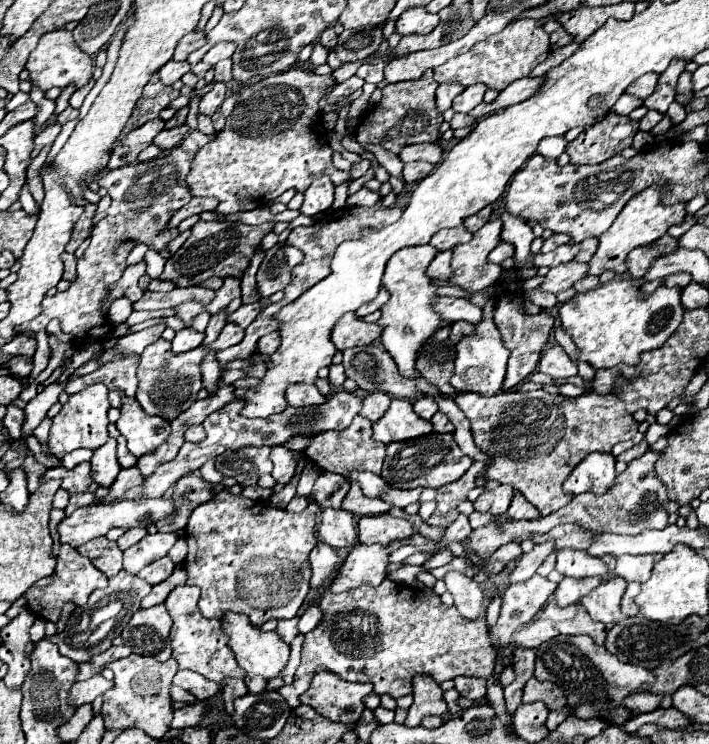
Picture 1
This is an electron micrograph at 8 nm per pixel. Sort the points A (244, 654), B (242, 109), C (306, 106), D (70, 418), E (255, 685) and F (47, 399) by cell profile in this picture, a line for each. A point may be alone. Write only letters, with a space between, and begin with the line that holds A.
A
B C
D
E
F

